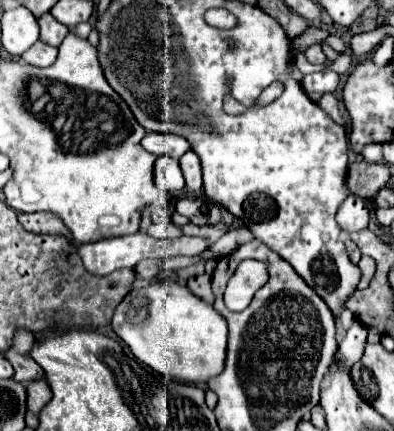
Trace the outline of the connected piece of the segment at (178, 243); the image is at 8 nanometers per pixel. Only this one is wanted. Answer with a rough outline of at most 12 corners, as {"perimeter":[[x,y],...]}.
{"perimeter":[[145,232],[77,248],[95,276],[133,268],[145,258],[197,256],[203,238],[155,240]]}

